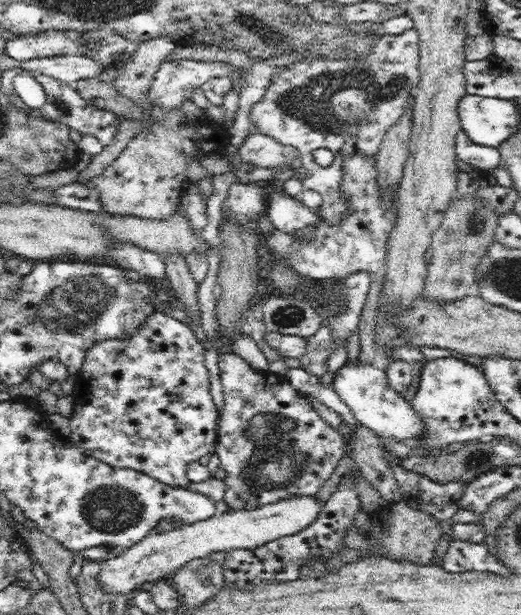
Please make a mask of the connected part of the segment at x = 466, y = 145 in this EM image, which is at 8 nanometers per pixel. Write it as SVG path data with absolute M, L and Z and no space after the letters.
M462 129L456 133L455 152L457 159L480 169L494 170L501 165L501 155L497 147L488 147L474 143Z

